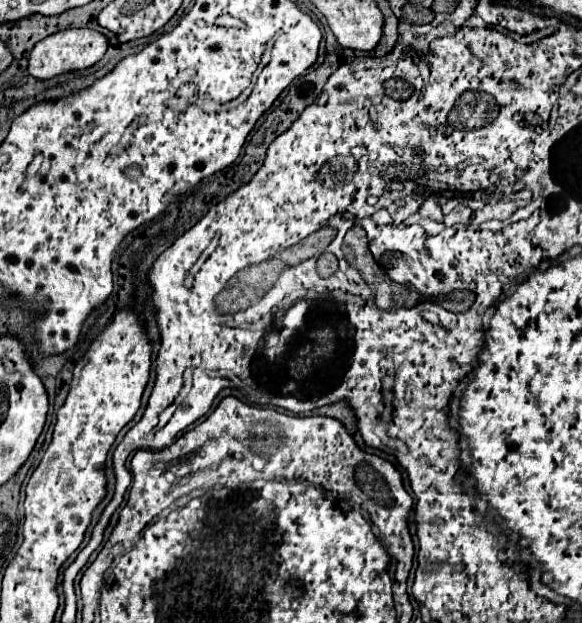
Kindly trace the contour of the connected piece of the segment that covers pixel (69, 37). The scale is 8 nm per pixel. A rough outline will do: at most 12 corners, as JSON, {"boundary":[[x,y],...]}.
{"boundary":[[69,28],[41,40],[29,54],[37,80],[97,64],[107,38]]}

